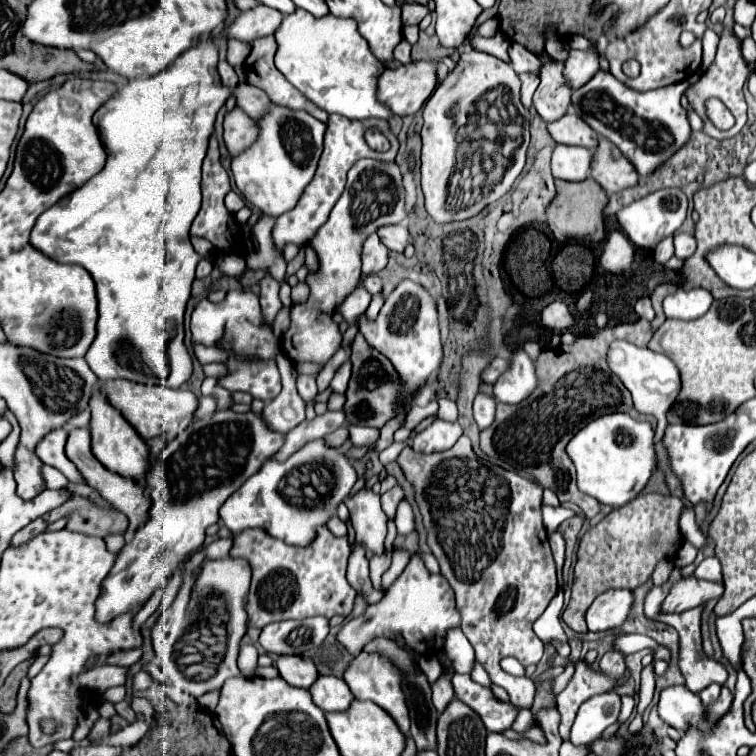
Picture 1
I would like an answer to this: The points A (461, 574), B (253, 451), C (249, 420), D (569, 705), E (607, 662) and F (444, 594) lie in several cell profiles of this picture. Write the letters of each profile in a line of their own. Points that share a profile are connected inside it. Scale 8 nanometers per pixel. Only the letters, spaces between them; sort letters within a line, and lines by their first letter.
A
B C
D E
F

